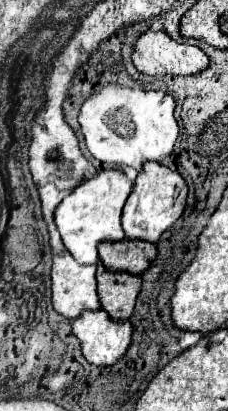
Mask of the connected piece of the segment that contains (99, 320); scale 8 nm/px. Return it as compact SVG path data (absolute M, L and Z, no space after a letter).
M104 309L82 313L72 323L72 333L80 339L86 361L98 367L118 363L132 343L132 325L112 321Z

